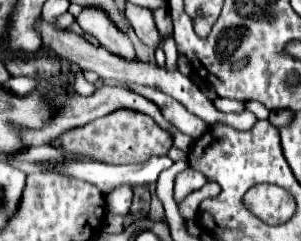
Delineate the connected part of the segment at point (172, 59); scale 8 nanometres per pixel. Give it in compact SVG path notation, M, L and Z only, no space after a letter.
M167 36L167 40L163 42L163 50L165 50L165 56L167 56L167 66L173 70L173 68L177 68L175 64L177 64L177 48L175 48L175 40L173 40L173 36Z

